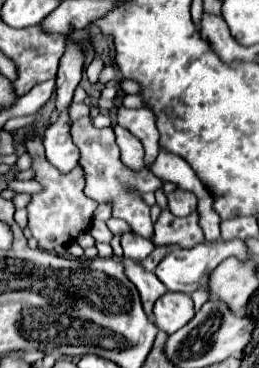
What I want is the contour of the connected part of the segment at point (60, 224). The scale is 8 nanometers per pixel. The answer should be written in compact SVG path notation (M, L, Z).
M39 134L27 136L25 138L25 152L33 158L31 170L35 172L35 178L41 184L41 192L39 194L31 194L31 200L27 204L27 212L29 212L29 224L27 228L31 230L33 238L37 240L39 248L43 250L53 250L57 246L67 246L71 242L75 242L75 238L81 232L87 232L93 220L93 212L97 208L97 204L93 202L93 198L85 196L83 188L85 188L85 176L81 166L75 166L69 174L61 174L43 154L43 140Z

